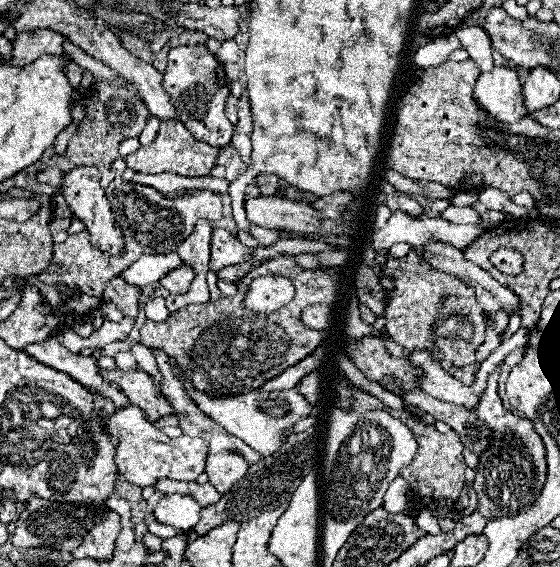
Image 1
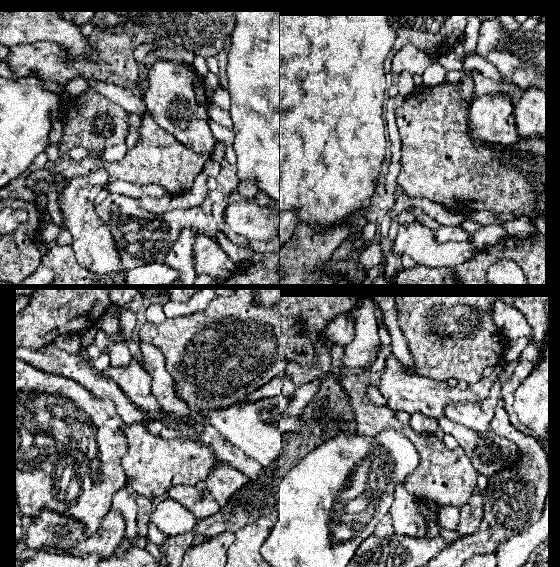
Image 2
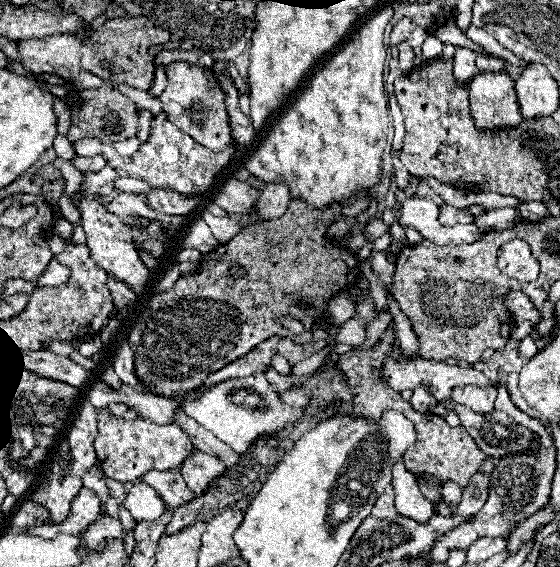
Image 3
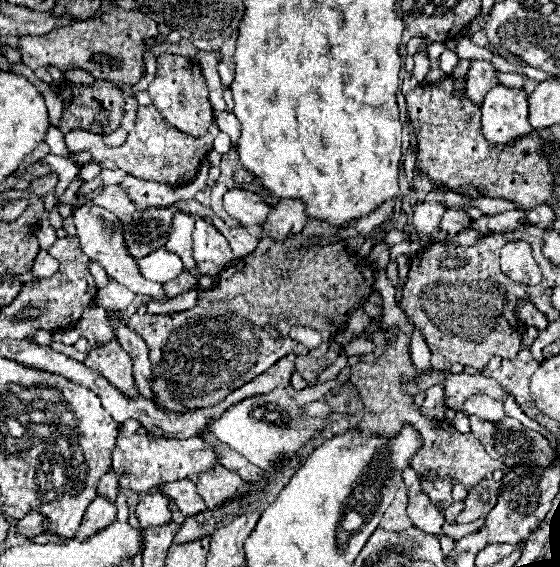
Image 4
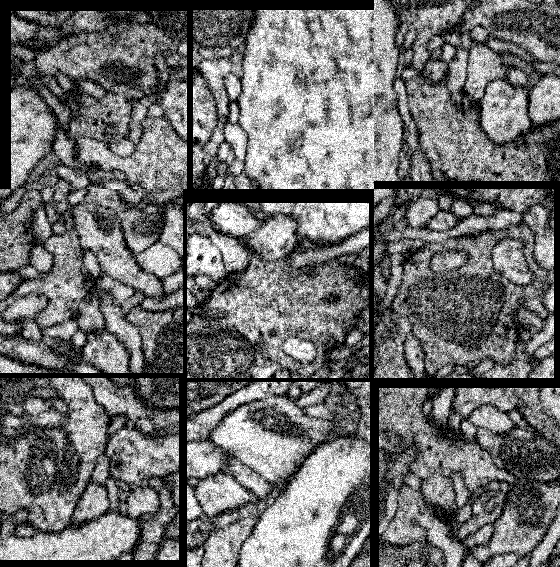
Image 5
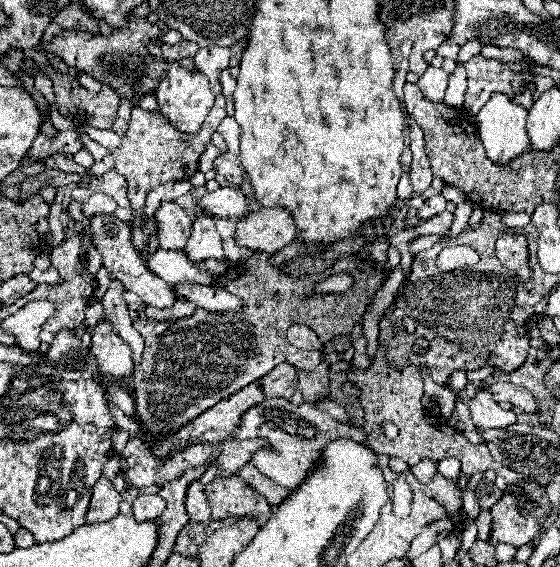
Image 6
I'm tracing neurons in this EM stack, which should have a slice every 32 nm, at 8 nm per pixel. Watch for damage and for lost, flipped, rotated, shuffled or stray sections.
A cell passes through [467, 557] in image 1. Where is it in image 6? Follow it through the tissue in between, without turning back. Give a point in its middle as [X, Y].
[504, 553]

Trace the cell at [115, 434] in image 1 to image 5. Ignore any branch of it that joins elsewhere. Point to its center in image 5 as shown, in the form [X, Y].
[132, 457]

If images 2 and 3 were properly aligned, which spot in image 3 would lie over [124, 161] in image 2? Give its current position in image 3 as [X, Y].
[137, 157]

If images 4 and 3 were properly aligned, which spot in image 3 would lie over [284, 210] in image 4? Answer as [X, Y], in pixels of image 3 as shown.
[265, 196]

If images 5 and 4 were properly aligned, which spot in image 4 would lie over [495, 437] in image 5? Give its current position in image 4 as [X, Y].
[489, 428]

